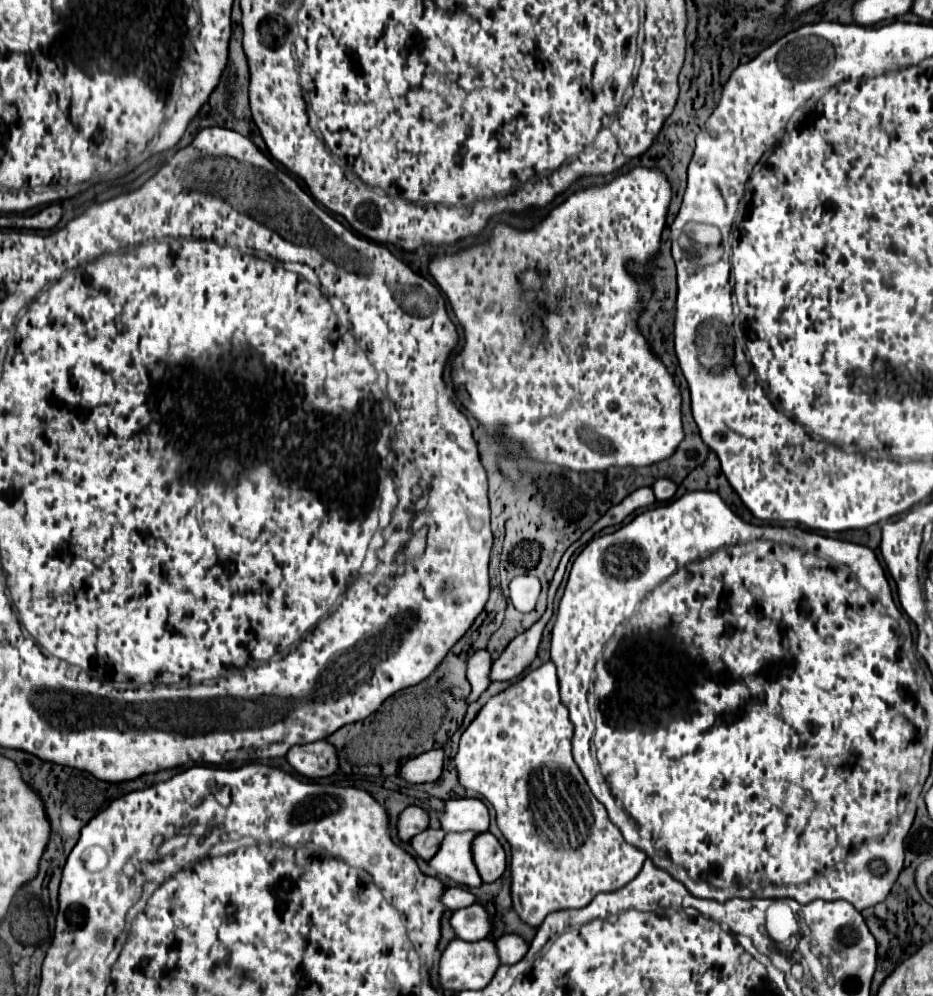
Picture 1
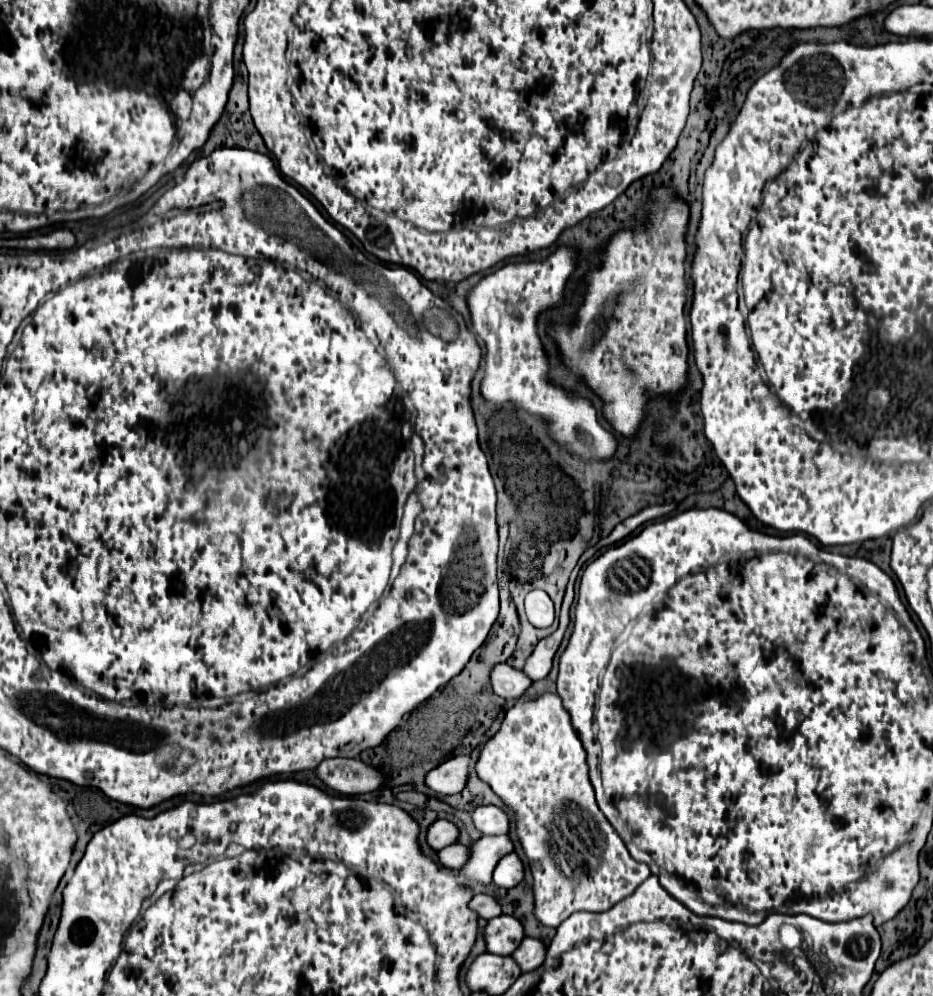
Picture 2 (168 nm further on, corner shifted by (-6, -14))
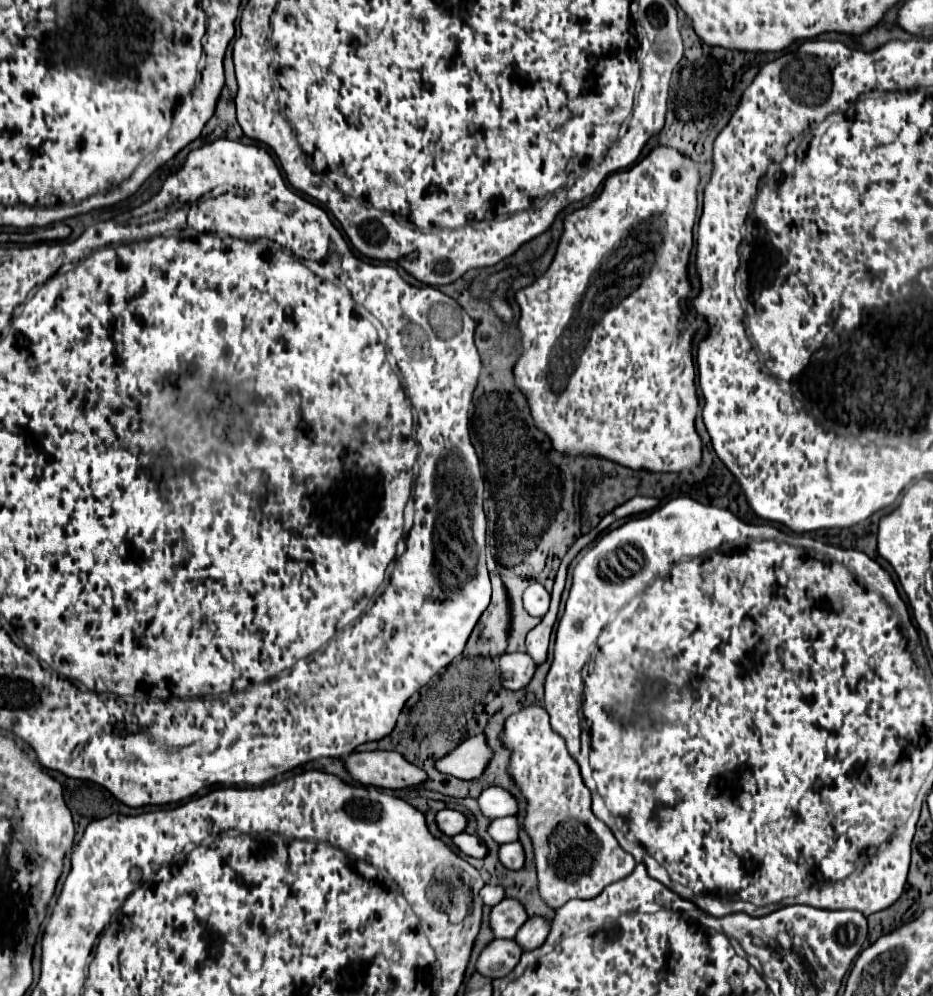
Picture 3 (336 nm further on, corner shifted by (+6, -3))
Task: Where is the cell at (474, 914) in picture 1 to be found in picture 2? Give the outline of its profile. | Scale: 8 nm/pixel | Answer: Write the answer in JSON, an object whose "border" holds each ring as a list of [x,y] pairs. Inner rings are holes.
{"border":[[[498,916],[492,918],[486,926],[486,946],[492,954],[512,954],[524,938],[524,928],[514,916]]]}

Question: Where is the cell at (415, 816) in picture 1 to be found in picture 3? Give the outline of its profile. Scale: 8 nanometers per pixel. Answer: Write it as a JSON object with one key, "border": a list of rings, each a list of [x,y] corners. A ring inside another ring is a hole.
{"border":[[[442,809],[436,813],[436,825],[444,835],[452,837],[452,835],[458,835],[466,829],[466,817],[460,811]]]}

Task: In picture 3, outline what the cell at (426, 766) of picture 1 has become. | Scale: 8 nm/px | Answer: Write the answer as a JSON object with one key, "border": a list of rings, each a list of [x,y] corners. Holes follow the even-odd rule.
{"border":[[[484,735],[462,741],[450,753],[434,761],[434,769],[444,775],[454,775],[458,779],[478,777],[490,757],[490,747],[484,741]]]}

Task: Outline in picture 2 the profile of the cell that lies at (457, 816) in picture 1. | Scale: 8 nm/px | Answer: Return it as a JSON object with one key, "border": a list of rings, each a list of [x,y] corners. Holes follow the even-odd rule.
{"border":[[[480,806],[474,810],[474,824],[482,834],[508,834],[510,820],[498,806]]]}

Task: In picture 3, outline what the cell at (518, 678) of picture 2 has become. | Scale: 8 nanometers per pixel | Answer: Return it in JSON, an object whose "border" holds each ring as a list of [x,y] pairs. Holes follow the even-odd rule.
{"border":[[[504,653],[498,659],[500,667],[500,681],[506,689],[522,689],[530,683],[536,663],[526,653]]]}

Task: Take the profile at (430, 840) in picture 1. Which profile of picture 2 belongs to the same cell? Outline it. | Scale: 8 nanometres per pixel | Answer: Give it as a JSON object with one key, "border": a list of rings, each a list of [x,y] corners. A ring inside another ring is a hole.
{"border":[[[458,842],[450,844],[450,846],[446,846],[444,850],[438,852],[438,858],[440,858],[442,866],[460,870],[470,858],[470,846],[464,846],[464,844],[458,844]]]}

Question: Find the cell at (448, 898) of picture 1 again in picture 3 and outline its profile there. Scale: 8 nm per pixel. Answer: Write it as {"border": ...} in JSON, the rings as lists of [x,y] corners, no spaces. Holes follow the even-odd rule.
{"border":[[[484,885],[482,889],[480,889],[480,899],[484,901],[484,905],[496,905],[496,903],[500,903],[502,899],[504,899],[504,891],[502,891],[502,887],[494,887],[494,885]]]}

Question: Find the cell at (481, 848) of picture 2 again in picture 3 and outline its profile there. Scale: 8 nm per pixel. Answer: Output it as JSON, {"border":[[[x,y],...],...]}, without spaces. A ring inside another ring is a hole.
{"border":[[[502,817],[502,819],[494,819],[488,827],[490,837],[502,845],[502,843],[510,843],[518,839],[518,821],[516,817]]]}

